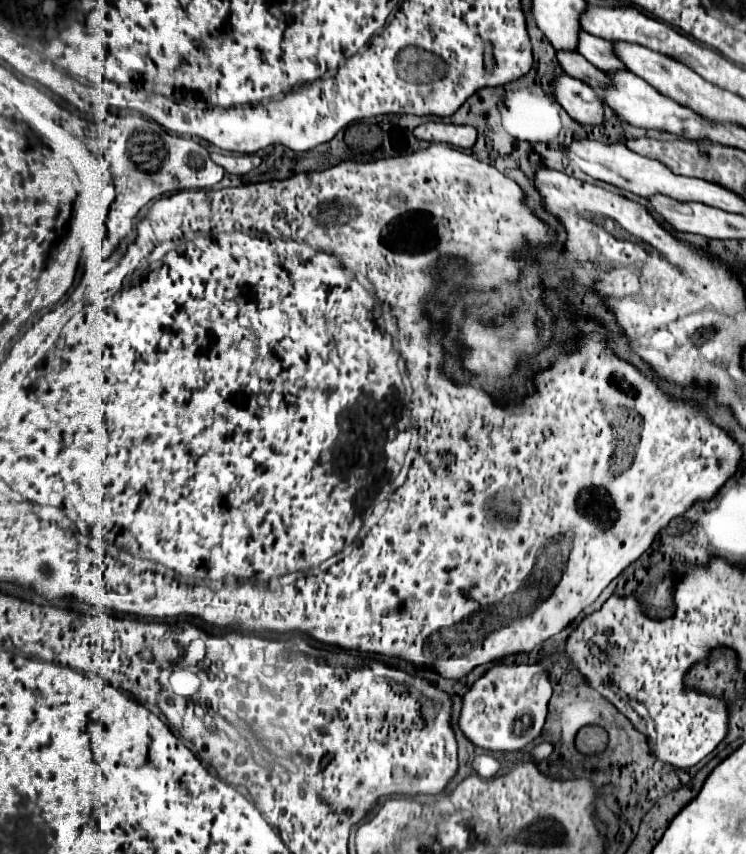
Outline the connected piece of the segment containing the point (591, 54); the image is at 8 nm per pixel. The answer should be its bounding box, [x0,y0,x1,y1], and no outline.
[577,31,625,71]

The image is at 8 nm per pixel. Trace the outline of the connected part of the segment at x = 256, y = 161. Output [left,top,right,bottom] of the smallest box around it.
[211,153,261,175]

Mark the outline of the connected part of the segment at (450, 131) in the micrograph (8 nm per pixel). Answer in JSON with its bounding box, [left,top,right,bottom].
[415,121,477,149]

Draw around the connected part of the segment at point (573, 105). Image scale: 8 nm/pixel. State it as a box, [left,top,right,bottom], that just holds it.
[553,73,609,125]

